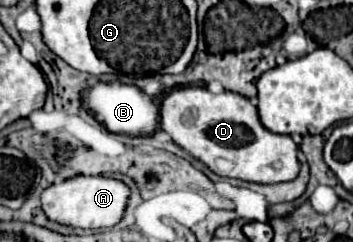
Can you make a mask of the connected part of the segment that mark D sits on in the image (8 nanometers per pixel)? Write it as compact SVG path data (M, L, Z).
M180 87L166 95L160 109L160 129L166 131L176 145L192 153L196 159L206 163L210 171L222 175L222 177L236 177L242 181L252 183L280 183L280 181L292 181L298 177L300 161L298 161L298 145L290 135L278 135L268 131L258 115L258 109L238 93L224 91L220 95L210 93L204 87Z

